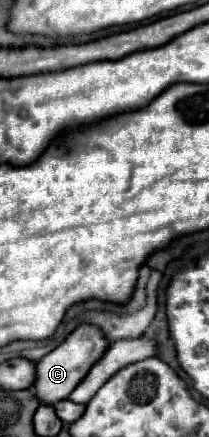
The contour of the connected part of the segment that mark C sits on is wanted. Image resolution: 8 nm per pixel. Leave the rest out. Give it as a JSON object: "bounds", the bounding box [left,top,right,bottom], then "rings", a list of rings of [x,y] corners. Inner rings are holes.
{"bounds":[34,322,110,404],"rings":[[[82,322],[80,326],[76,326],[76,330],[50,354],[46,354],[38,364],[36,364],[36,388],[34,394],[40,398],[42,404],[56,404],[62,398],[68,398],[68,394],[82,382],[82,378],[90,372],[90,368],[102,358],[102,354],[108,350],[110,342],[106,340],[104,332],[94,326],[94,324],[86,324]],[[86,330],[90,334],[92,340],[92,348],[86,348]]]}

